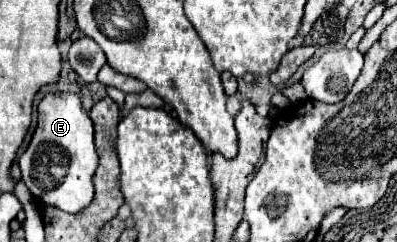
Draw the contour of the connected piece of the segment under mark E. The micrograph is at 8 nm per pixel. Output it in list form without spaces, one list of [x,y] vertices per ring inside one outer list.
[[[75,91],[47,93],[37,107],[37,127],[29,147],[19,157],[21,177],[31,195],[47,205],[57,205],[67,213],[77,213],[93,199],[93,173],[97,169],[97,151],[93,145],[93,123],[81,107]]]

